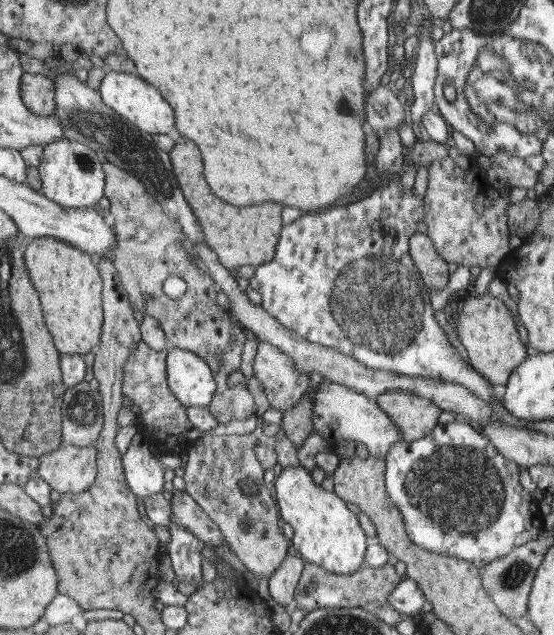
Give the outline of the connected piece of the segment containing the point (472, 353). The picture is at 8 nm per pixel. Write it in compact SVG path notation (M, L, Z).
M488 293L467 298L456 324L458 339L467 352L470 366L480 373L490 385L502 388L512 371L526 357L525 347L515 329L515 321L507 307Z

